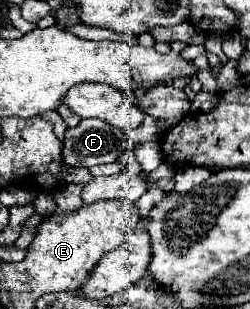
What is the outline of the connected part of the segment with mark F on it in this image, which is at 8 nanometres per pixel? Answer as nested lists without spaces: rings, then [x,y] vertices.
[[[82,119],[78,127],[66,129],[62,155],[68,165],[92,167],[100,163],[114,163],[120,153],[132,147],[134,143],[124,131],[100,119]]]

